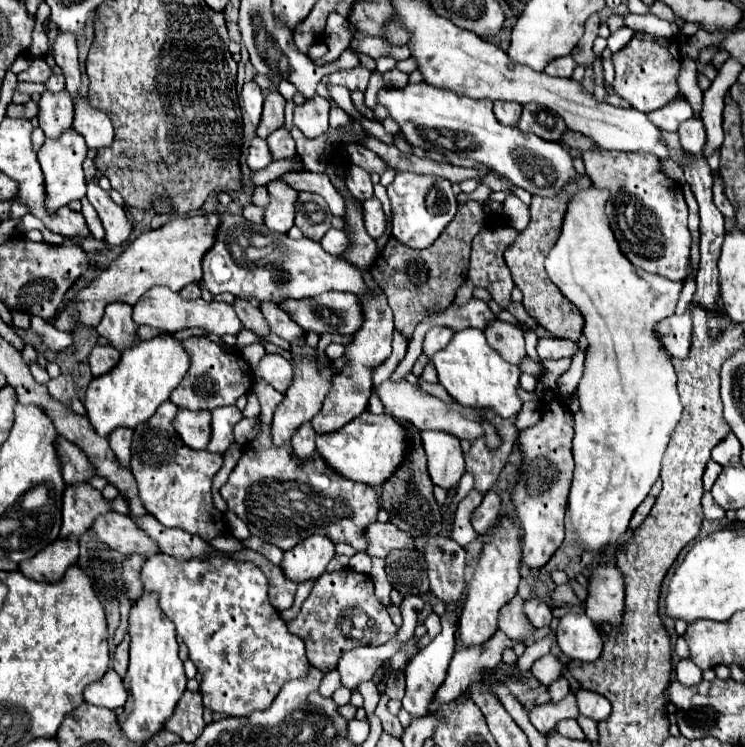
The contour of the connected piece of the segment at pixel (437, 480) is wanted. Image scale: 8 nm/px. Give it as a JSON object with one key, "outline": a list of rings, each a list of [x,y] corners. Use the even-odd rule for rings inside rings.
{"outline":[[[422,431],[422,445],[428,457],[428,473],[434,485],[452,489],[464,473],[464,457],[460,441],[446,431]]]}

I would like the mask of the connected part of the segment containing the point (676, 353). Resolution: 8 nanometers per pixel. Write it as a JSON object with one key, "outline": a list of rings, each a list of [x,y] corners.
{"outline":[[[690,311],[684,315],[668,317],[656,325],[658,339],[662,341],[662,347],[672,357],[684,359],[690,349],[690,337],[692,337],[692,317]]]}

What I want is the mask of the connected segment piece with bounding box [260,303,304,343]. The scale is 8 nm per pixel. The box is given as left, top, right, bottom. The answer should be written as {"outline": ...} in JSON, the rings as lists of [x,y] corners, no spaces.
{"outline":[[[262,303],[260,311],[266,317],[272,333],[276,333],[278,337],[286,339],[288,343],[294,343],[294,341],[298,341],[298,339],[304,337],[304,331],[278,305],[274,305],[274,303]]]}

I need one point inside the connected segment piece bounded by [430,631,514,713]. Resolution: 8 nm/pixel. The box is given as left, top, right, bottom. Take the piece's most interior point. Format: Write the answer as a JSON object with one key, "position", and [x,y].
{"position":[468,665]}

